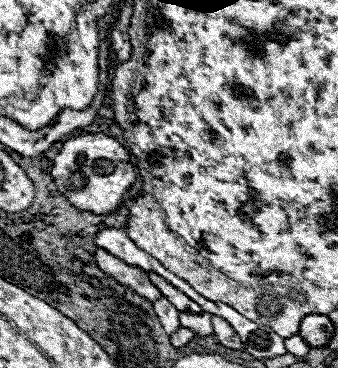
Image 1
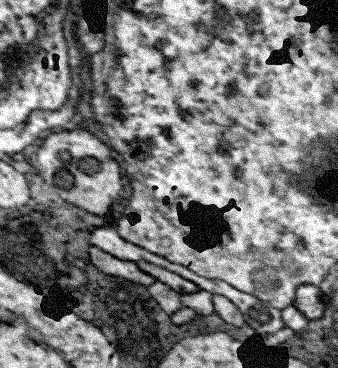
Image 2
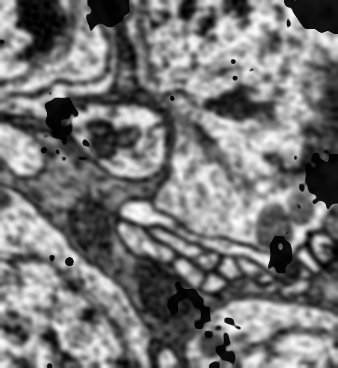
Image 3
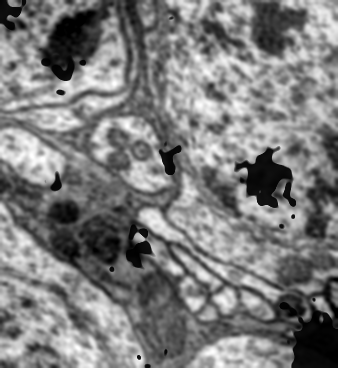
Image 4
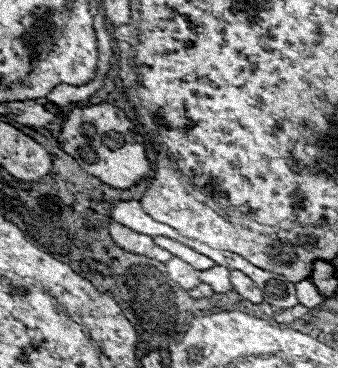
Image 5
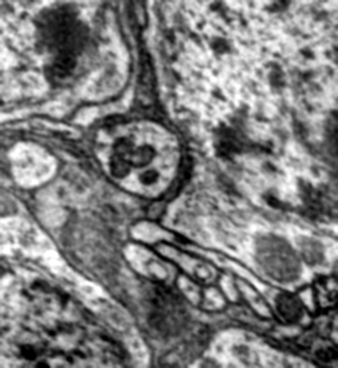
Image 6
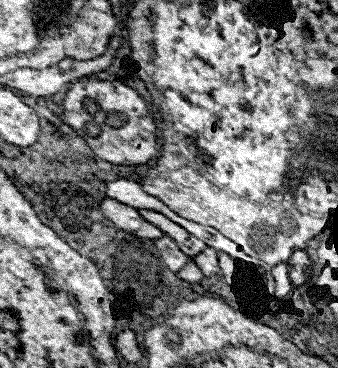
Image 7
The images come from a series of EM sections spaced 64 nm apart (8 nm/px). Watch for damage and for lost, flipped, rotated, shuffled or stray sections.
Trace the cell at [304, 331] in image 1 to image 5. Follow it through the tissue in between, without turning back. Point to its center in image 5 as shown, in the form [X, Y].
[325, 276]

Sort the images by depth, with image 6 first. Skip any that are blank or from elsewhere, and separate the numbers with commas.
6, 3, 7, 4, 5, 2, 1

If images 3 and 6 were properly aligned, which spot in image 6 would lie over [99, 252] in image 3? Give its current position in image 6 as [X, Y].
[97, 268]

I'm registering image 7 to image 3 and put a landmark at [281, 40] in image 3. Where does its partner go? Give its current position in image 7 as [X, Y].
[281, 58]

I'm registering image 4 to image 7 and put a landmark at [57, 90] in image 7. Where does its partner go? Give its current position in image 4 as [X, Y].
[85, 128]

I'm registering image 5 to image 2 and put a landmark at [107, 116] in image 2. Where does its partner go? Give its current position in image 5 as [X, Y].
[128, 88]

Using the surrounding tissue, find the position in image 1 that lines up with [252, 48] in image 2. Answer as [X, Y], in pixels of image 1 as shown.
[286, 74]

